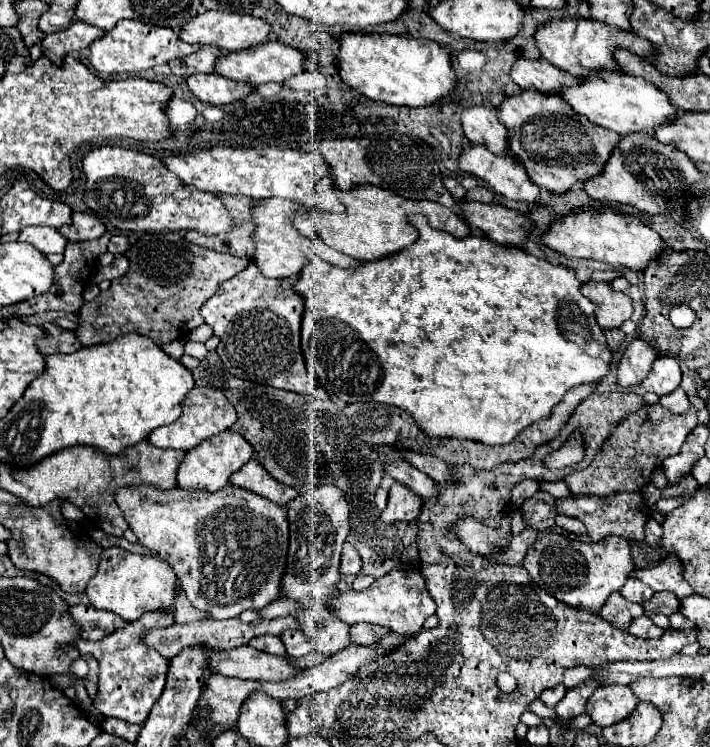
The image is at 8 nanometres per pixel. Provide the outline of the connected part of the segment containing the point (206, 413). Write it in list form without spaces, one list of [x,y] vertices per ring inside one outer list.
[[[194,386],[182,404],[182,416],[176,420],[176,424],[168,424],[168,426],[160,426],[160,428],[152,430],[148,436],[148,442],[152,442],[158,448],[176,448],[176,450],[188,452],[194,446],[198,446],[200,442],[210,440],[212,436],[216,436],[220,432],[226,432],[228,428],[232,428],[236,424],[236,420],[238,420],[238,416],[236,416],[234,406],[228,402],[228,398],[220,390]]]

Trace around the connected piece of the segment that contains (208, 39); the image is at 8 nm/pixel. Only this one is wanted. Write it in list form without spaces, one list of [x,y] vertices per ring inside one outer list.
[[[202,12],[188,26],[180,30],[180,38],[188,44],[200,44],[200,46],[216,46],[226,52],[240,52],[252,46],[266,44],[270,40],[270,24],[262,18],[248,16],[248,14],[232,14],[232,12]]]

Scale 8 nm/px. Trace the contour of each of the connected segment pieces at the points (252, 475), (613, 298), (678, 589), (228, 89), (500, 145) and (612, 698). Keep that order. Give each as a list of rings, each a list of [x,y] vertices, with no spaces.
[[[250,460],[246,466],[242,466],[238,472],[230,476],[230,484],[240,486],[244,490],[250,490],[254,494],[260,494],[262,498],[268,498],[270,502],[284,506],[288,500],[296,498],[296,490],[288,488],[286,484],[276,482],[258,462]]]
[[[586,282],[582,286],[584,296],[590,298],[596,308],[596,322],[606,328],[620,328],[632,316],[632,300],[610,286],[610,282]]]
[[[668,556],[666,560],[662,560],[658,566],[654,568],[642,568],[642,570],[632,570],[630,578],[642,580],[644,584],[648,584],[652,590],[670,590],[676,594],[678,600],[694,594],[692,588],[686,584],[684,576],[682,576],[682,566],[678,558]]]
[[[196,74],[188,76],[186,84],[190,92],[212,106],[224,106],[224,104],[234,104],[244,100],[248,94],[254,92],[252,86],[246,86],[244,82],[232,82],[226,80],[220,74]]]
[[[472,106],[464,110],[462,128],[472,144],[482,144],[496,156],[508,152],[508,130],[498,120],[494,108]]]
[[[610,684],[594,690],[586,702],[586,714],[592,716],[592,724],[606,728],[626,718],[636,704],[638,698],[628,686]]]

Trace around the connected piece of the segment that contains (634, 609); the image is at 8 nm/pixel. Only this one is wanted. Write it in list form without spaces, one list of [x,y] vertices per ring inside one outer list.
[[[612,592],[608,596],[604,608],[600,610],[600,616],[604,620],[608,620],[612,626],[616,626],[620,630],[628,630],[628,626],[634,618],[644,616],[644,608],[640,604],[626,600],[620,592]]]

